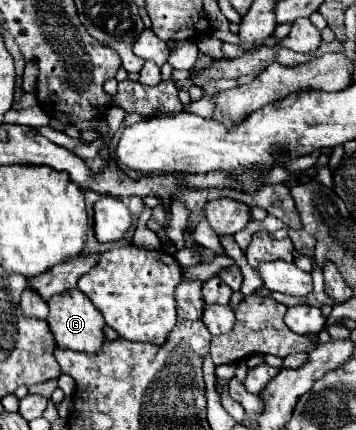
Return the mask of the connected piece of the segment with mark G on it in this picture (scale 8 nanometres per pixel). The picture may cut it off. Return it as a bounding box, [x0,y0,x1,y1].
[49,289,105,353]

